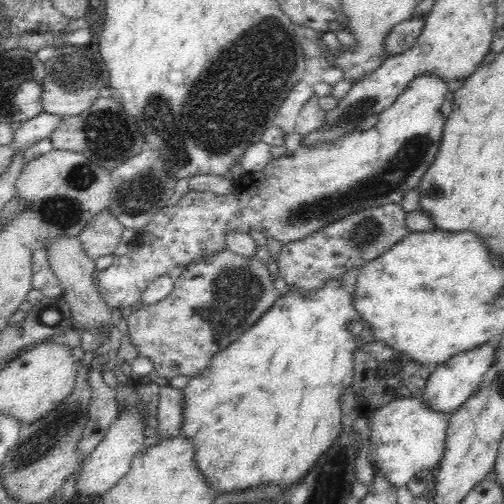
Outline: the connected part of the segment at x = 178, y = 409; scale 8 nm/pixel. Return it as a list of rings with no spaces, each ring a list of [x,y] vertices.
[[[172,385],[159,386],[159,405],[157,433],[160,436],[181,435],[184,409],[183,389],[172,387]]]

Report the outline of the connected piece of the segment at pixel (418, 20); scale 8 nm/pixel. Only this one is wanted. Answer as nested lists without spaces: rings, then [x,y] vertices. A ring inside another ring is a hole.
[[[424,16],[412,17],[400,21],[386,36],[384,36],[384,50],[391,55],[400,54],[414,46],[420,32],[424,29]]]

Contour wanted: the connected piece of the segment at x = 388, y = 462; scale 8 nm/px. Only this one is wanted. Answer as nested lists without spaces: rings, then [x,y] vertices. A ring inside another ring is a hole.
[[[421,394],[396,398],[379,409],[367,417],[370,430],[372,430],[369,436],[371,440],[369,460],[387,476],[390,484],[399,489],[406,486],[416,474],[427,473],[429,470],[436,469],[444,456],[450,414],[432,410],[425,403]]]

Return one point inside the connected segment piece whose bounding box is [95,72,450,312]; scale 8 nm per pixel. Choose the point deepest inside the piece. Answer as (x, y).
(293, 196)

